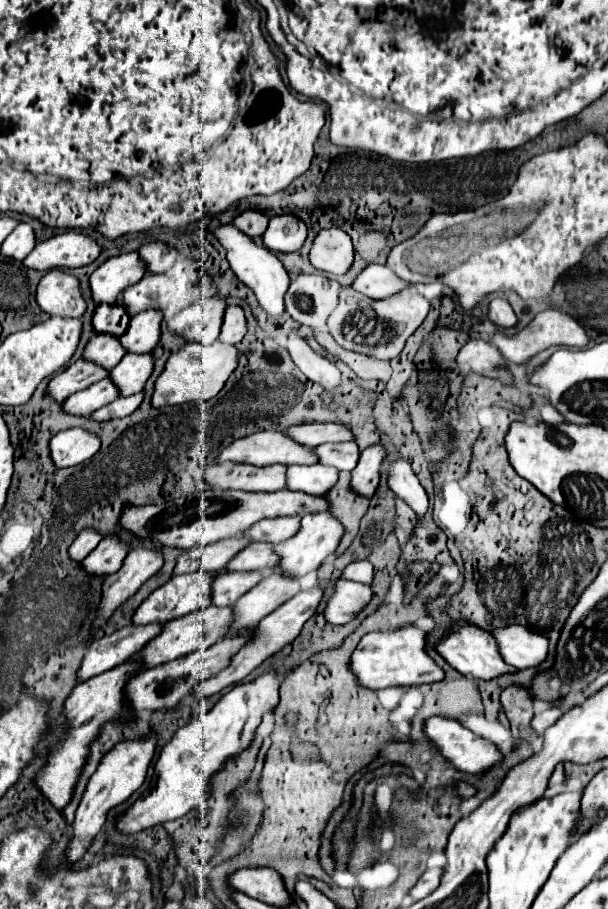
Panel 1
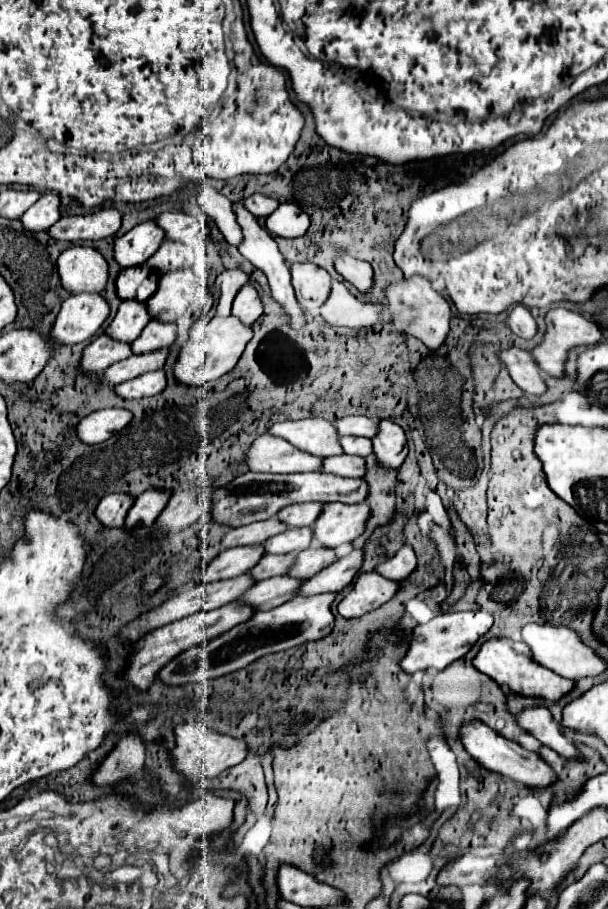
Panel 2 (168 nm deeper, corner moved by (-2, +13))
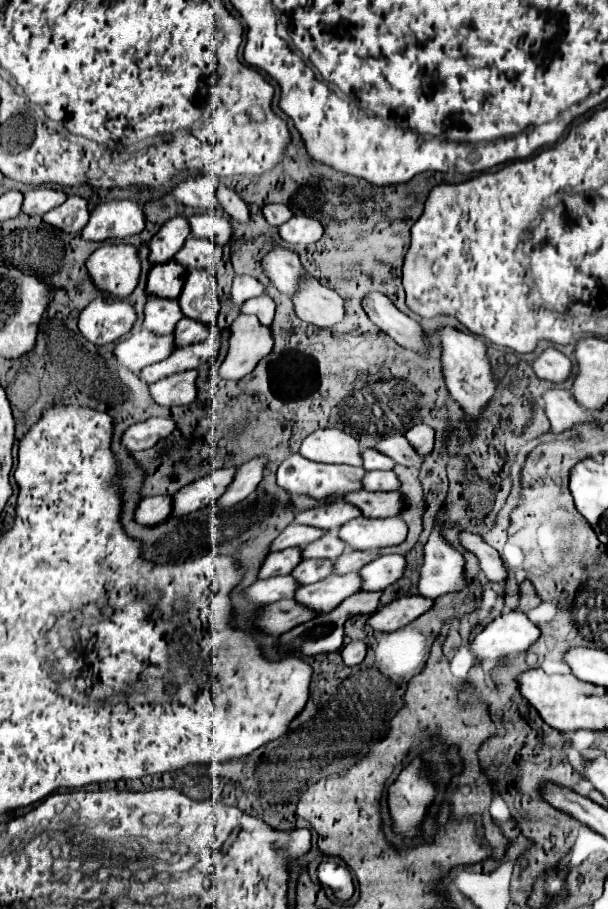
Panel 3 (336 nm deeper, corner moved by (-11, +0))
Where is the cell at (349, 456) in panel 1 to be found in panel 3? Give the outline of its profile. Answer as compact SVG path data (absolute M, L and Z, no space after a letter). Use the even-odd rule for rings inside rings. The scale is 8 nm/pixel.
M374 448L362 450L362 460L364 460L366 470L392 470L394 468L394 460L384 456L384 454L380 454Z

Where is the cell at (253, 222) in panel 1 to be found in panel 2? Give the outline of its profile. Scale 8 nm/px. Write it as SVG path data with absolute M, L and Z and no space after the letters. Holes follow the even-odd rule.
M251 195L251 197L247 197L243 201L243 205L255 217L269 217L279 207L279 201L277 199L271 199L271 197L265 197L265 195Z

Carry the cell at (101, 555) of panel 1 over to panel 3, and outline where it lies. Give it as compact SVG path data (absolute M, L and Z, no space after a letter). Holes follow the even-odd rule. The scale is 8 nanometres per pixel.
M220 468L212 472L210 476L196 480L182 490L178 490L172 496L172 516L170 518L180 518L184 514L196 512L208 504L214 504L228 488L228 484L234 478L234 468Z

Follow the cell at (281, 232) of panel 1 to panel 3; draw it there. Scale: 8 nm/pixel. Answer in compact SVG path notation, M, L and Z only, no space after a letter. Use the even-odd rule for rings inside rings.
M292 216L280 228L280 238L288 244L314 244L322 238L322 226L318 220L308 216Z

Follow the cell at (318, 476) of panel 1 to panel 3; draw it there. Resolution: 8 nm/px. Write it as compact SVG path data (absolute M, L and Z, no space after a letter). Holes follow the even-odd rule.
M374 470L374 472L366 472L364 478L362 478L362 486L366 490L396 490L400 486L396 474L392 470L388 472L380 472L380 470Z

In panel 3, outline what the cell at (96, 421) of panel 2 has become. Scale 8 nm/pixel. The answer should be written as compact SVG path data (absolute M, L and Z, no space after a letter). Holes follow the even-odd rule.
M148 418L146 422L132 424L132 428L128 428L122 434L122 446L130 452L146 450L146 448L154 446L160 438L166 438L172 430L174 430L172 420L168 420L168 418Z

